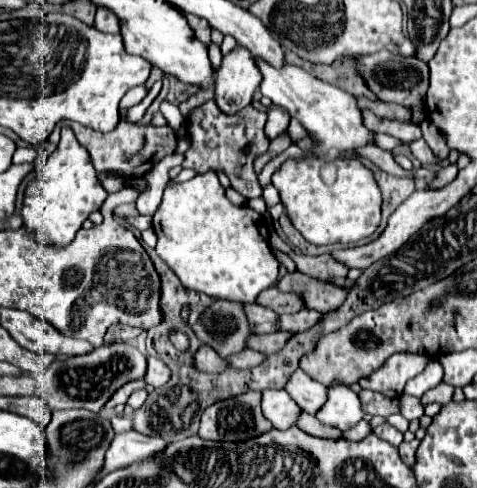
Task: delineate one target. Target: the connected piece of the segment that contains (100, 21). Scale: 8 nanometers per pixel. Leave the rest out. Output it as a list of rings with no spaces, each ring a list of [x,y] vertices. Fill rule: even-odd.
[[[99,8],[93,28],[97,28],[99,32],[105,32],[105,34],[119,34],[119,20],[115,20],[115,14],[111,14],[111,10]]]

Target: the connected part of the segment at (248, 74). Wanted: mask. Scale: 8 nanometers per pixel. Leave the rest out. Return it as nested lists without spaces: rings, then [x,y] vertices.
[[[237,46],[231,54],[223,56],[223,64],[215,74],[215,102],[219,110],[225,114],[243,110],[251,104],[259,82],[261,74],[255,70],[253,56]]]

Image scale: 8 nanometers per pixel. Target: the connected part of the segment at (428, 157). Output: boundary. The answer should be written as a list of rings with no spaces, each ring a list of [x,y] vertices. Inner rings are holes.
[[[419,138],[419,140],[411,142],[411,144],[409,144],[409,148],[411,148],[411,154],[413,154],[421,164],[429,164],[429,162],[433,162],[433,160],[435,160],[435,158],[433,158],[431,148],[427,146],[427,142],[425,142],[423,138]]]

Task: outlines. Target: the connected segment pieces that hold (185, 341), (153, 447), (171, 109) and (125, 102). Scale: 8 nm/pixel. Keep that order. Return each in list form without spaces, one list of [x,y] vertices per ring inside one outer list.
[[[171,330],[171,332],[169,332],[169,340],[173,342],[173,346],[175,346],[177,350],[181,350],[181,352],[187,352],[187,350],[189,350],[189,338],[187,338],[185,332],[181,332],[181,330]]]
[[[125,432],[117,434],[107,450],[107,472],[117,470],[119,466],[127,466],[135,462],[135,458],[149,458],[167,448],[169,442],[165,442],[159,436],[145,436],[141,432]]]
[[[167,100],[161,104],[161,114],[165,116],[165,120],[167,120],[167,124],[169,124],[169,128],[173,128],[175,130],[175,134],[181,134],[183,132],[183,116],[181,116],[181,112],[179,112],[179,108],[177,106],[173,106],[173,104],[169,104]]]
[[[145,84],[133,88],[131,92],[127,92],[127,94],[123,96],[123,100],[121,100],[121,120],[125,120],[125,110],[127,110],[129,106],[139,104],[139,102],[143,100],[143,96],[147,96],[147,88],[145,88]]]

